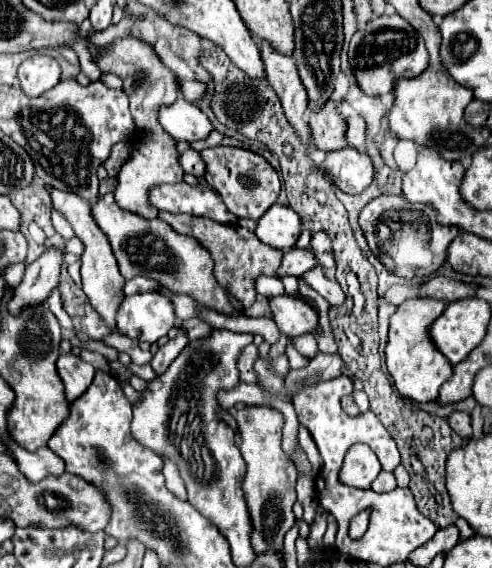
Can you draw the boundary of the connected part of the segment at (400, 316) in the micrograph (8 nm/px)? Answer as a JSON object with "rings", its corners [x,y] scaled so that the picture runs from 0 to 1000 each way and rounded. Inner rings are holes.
{"rings":[[[846,521],[821,528],[805,549],[793,556],[793,581],[789,581],[789,606],[785,606],[785,644],[801,669],[805,687],[813,697],[833,701],[841,708],[874,708],[890,701],[894,680],[919,662],[919,641],[874,595],[874,574],[882,563],[907,546],[907,528],[878,528],[866,521]]]}

